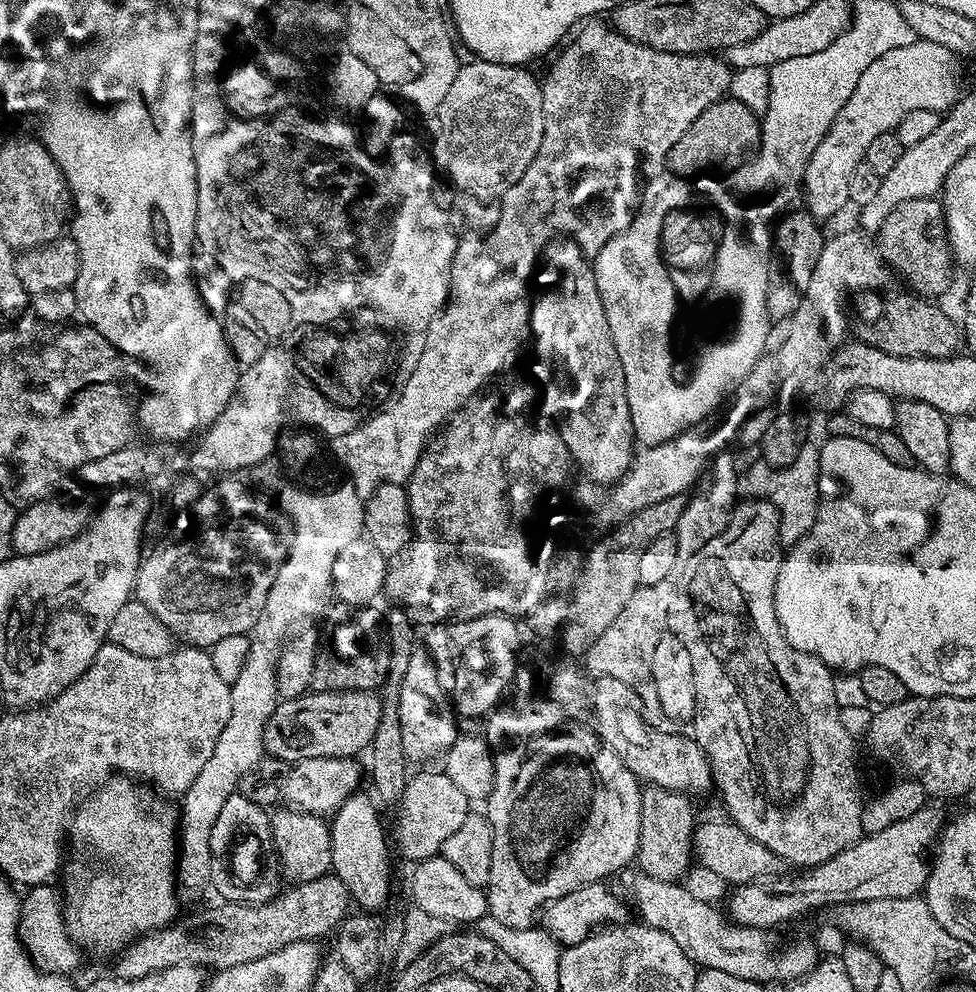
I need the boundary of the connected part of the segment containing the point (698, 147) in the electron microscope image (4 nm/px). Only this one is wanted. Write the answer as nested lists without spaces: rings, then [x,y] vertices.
[[[725,98],[706,106],[706,110],[694,118],[690,130],[686,130],[686,134],[682,134],[682,138],[670,146],[666,168],[671,175],[681,178],[699,177],[710,168],[735,170],[745,163],[746,157],[759,142],[760,120],[757,113],[742,106],[742,102]]]

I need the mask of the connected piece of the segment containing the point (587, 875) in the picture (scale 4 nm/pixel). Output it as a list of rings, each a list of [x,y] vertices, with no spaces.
[[[541,698],[541,700],[528,700],[525,704],[516,704],[513,708],[504,708],[500,706],[487,717],[488,732],[486,739],[488,747],[492,749],[492,761],[494,762],[494,782],[490,794],[486,798],[486,815],[490,822],[490,830],[494,838],[494,846],[490,854],[490,878],[486,885],[488,893],[488,915],[498,918],[502,926],[511,928],[530,928],[533,927],[535,918],[538,913],[553,900],[562,898],[574,890],[578,890],[587,884],[598,884],[607,881],[607,876],[614,872],[623,873],[637,859],[639,850],[639,826],[642,822],[642,810],[640,809],[640,794],[642,791],[641,781],[606,746],[596,737],[586,726],[582,726],[574,718],[570,718],[557,706],[553,700]]]

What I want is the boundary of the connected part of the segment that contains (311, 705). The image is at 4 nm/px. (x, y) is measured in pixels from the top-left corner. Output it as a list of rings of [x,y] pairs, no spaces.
[[[309,690],[300,696],[281,699],[270,714],[264,727],[264,750],[273,760],[282,760],[291,766],[306,758],[359,757],[359,752],[371,745],[381,721],[382,702],[375,691],[371,692],[317,692]]]

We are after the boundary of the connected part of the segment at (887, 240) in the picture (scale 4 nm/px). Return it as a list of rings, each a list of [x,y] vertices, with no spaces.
[[[926,196],[894,206],[878,233],[880,257],[893,273],[905,280],[913,293],[925,298],[940,298],[952,284],[952,248],[948,244],[948,228],[944,225],[944,205]]]

